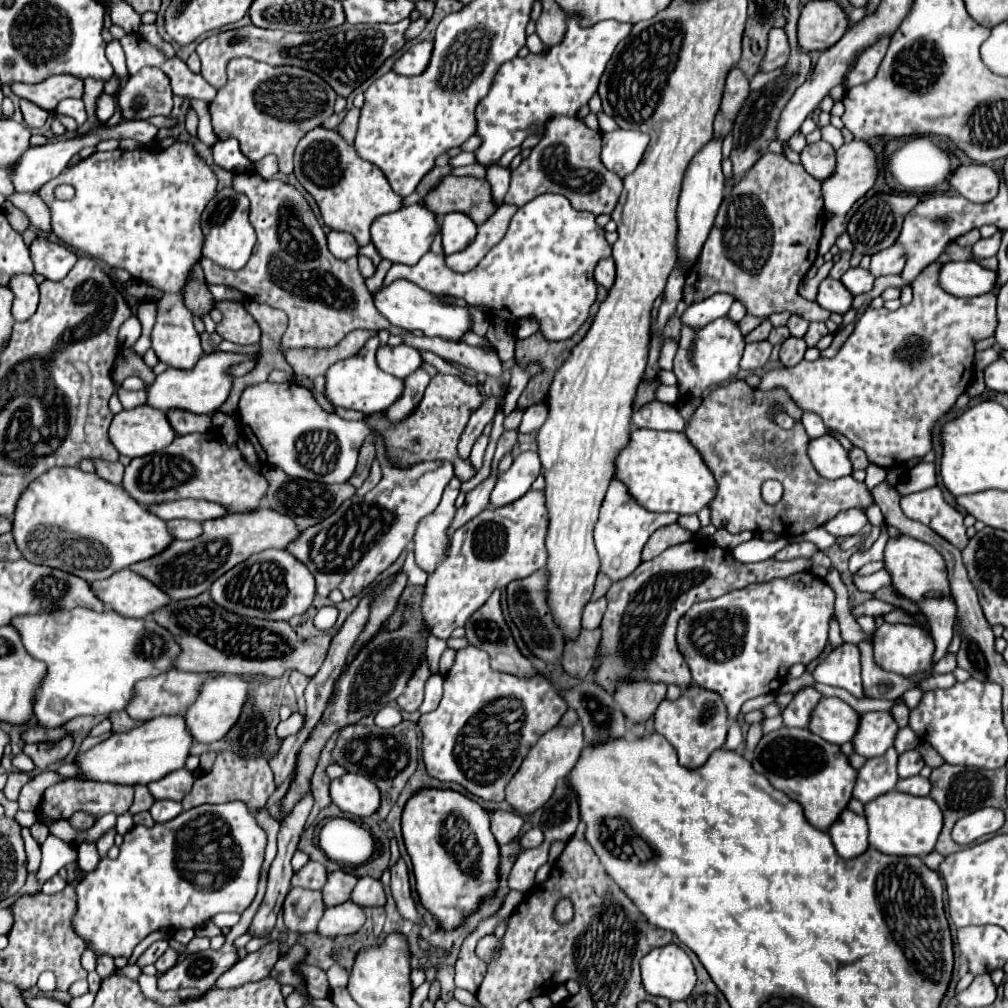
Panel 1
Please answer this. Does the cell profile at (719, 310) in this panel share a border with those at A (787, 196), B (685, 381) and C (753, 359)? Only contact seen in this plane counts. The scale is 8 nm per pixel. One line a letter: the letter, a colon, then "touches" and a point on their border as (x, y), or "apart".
A: touches (714, 294)
B: touches (705, 324)
C: apart

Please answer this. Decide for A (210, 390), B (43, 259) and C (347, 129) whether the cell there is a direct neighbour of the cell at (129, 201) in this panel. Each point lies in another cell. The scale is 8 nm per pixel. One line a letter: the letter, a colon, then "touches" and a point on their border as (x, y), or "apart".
A: touches (188, 367)
B: touches (65, 245)
C: apart

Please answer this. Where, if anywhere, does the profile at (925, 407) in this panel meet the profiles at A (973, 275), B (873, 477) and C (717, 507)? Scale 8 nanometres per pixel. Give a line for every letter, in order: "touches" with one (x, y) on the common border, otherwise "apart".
A: touches (954, 294)
B: touches (878, 465)
C: touches (787, 391)

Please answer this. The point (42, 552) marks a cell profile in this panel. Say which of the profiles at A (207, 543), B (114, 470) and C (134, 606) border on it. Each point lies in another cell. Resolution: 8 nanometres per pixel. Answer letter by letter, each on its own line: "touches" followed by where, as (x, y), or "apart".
A: touches (152, 555)
B: touches (106, 479)
C: touches (110, 575)

